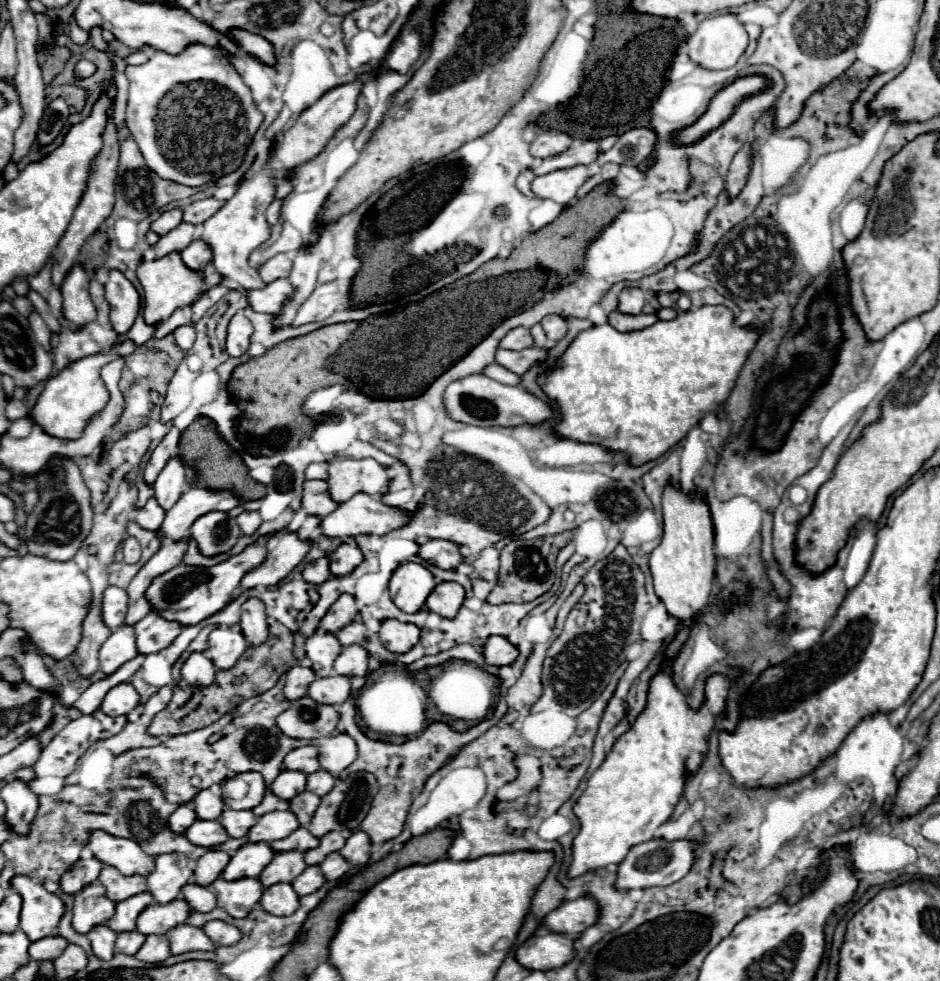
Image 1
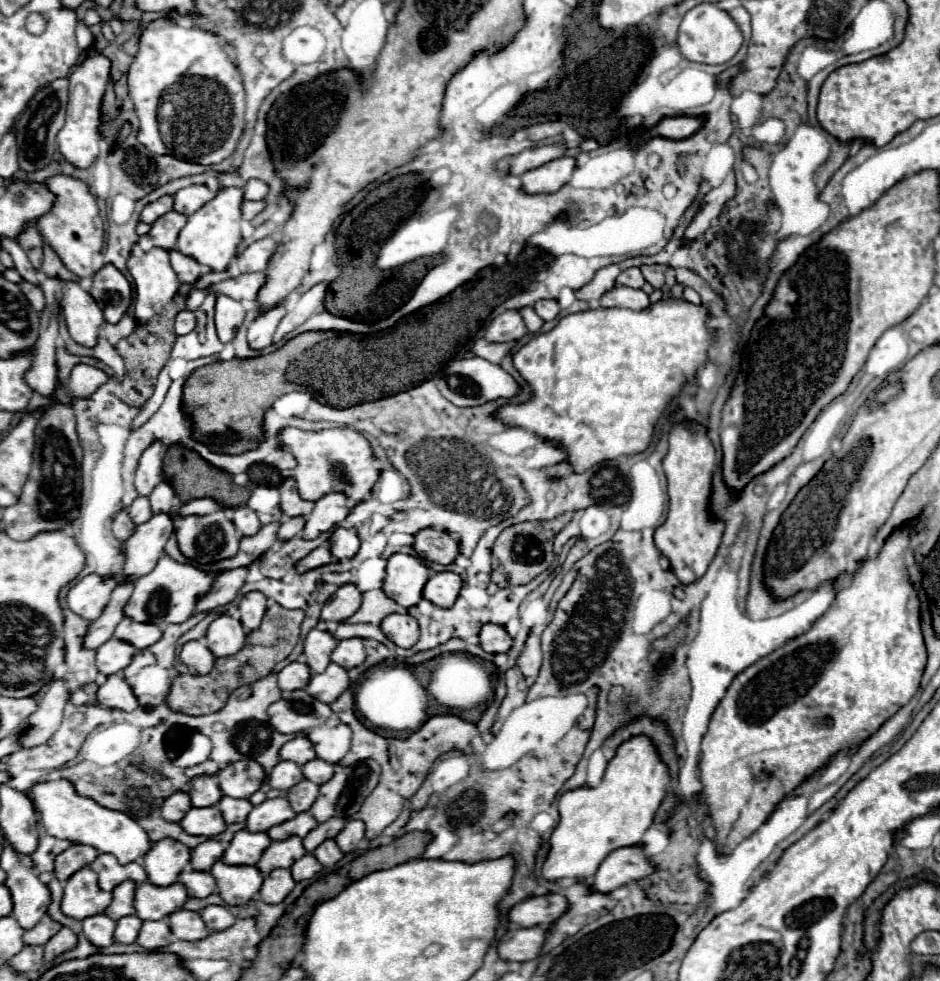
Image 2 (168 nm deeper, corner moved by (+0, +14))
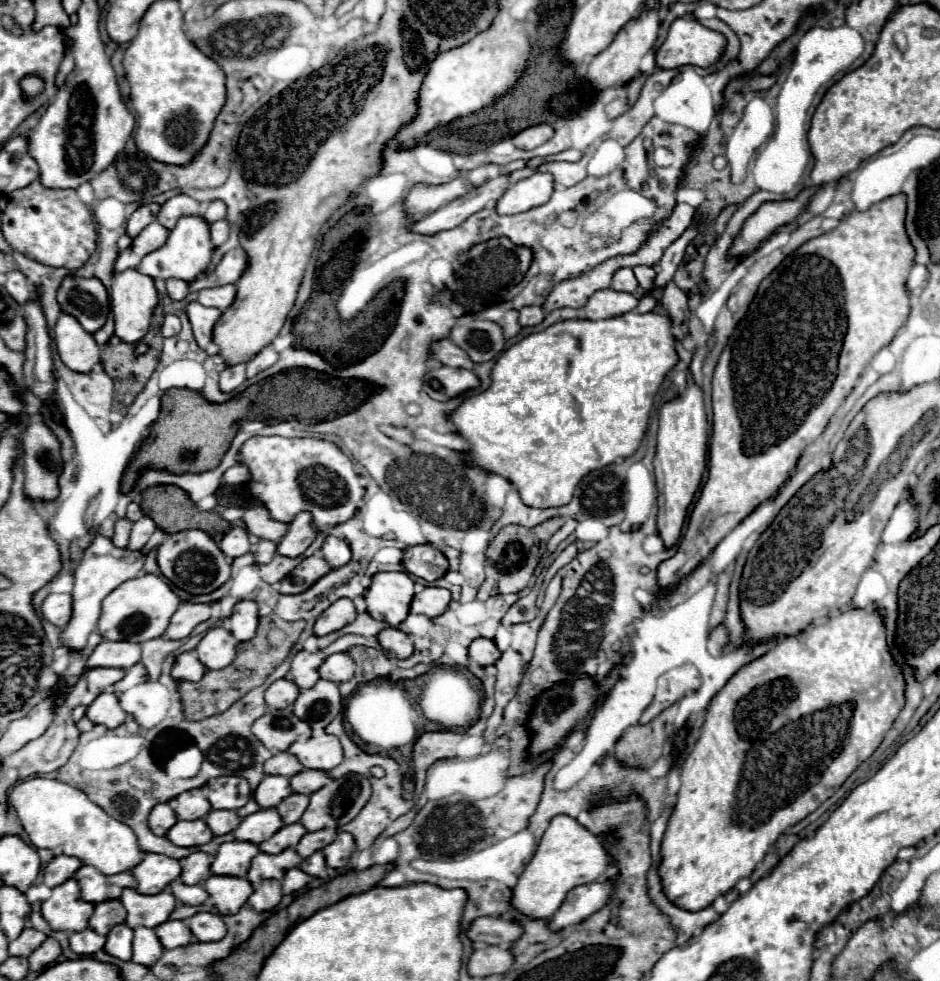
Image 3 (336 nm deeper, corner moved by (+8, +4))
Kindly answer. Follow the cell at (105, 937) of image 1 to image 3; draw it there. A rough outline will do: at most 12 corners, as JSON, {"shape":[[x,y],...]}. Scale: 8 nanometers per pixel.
{"shape":[[72,932],[70,948],[78,956],[92,956],[104,948],[106,936],[92,932]]}

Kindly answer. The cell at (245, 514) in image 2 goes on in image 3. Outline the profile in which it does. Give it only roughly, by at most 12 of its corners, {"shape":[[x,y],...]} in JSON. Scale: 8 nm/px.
{"shape":[[232,526],[220,540],[226,556],[238,558],[250,552],[246,528]]}

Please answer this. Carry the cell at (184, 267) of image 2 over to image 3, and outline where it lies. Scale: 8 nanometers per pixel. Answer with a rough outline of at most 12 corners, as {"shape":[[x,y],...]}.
{"shape":[[168,280],[170,298],[184,300],[188,294],[188,282]]}

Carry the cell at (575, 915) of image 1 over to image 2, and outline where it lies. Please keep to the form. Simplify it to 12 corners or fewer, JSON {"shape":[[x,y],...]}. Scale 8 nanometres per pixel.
{"shape":[[564,896],[526,898],[508,912],[522,928],[548,928],[564,914]]}

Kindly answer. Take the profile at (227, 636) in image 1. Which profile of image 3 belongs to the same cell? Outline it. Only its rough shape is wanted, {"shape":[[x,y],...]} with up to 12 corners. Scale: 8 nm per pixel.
{"shape":[[210,628],[194,652],[210,670],[232,664],[238,640]]}

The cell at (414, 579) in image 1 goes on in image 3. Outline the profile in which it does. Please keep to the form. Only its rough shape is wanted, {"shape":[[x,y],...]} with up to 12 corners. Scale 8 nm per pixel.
{"shape":[[378,572],[364,598],[376,620],[408,616],[414,580]]}

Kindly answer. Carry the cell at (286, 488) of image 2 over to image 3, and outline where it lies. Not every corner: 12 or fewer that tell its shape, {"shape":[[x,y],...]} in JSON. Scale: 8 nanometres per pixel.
{"shape":[[248,508],[246,530],[264,540],[278,542],[288,524],[272,520],[268,508]]}

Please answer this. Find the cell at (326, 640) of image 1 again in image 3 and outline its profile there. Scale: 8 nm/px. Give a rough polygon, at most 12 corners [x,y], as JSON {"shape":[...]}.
{"shape":[[300,650],[292,660],[292,676],[300,690],[320,680],[320,652]]}

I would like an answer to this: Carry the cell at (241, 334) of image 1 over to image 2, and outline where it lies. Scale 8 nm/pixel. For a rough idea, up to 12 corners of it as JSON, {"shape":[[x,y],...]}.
{"shape":[[218,294],[214,312],[220,342],[230,342],[246,316],[234,298]]}

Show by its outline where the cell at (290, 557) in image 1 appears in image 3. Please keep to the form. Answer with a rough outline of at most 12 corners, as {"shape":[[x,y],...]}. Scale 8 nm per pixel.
{"shape":[[184,602],[170,620],[166,638],[188,638],[212,614],[212,604]]}

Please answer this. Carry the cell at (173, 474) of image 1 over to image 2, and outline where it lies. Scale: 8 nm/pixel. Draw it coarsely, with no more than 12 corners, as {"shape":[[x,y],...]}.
{"shape":[[162,482],[150,494],[152,514],[168,512],[180,504],[172,486]]}

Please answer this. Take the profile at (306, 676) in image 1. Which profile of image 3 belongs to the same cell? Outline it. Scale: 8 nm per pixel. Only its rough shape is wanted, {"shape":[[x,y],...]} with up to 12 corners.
{"shape":[[286,678],[266,690],[270,708],[290,708],[300,688]]}

